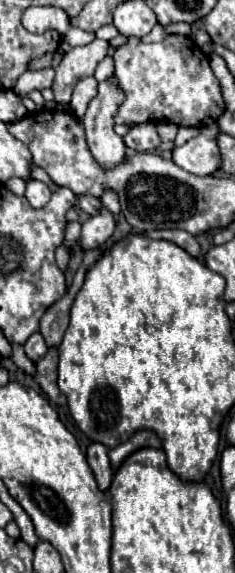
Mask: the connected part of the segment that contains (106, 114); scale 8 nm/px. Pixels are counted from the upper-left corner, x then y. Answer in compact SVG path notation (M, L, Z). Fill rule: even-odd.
M110 76L98 84L98 96L88 104L84 114L86 140L102 168L112 168L126 156L126 144L114 132L114 116L122 100L124 92L120 92L116 78Z

